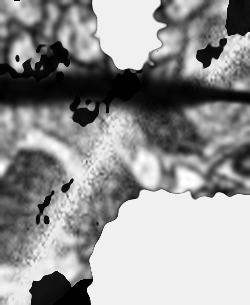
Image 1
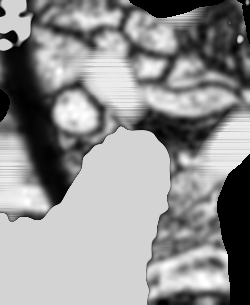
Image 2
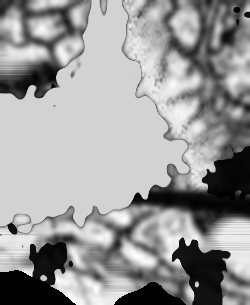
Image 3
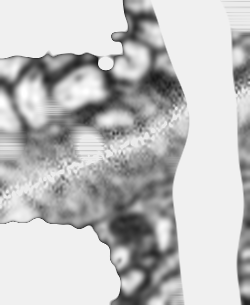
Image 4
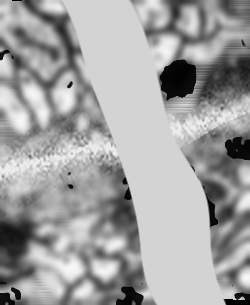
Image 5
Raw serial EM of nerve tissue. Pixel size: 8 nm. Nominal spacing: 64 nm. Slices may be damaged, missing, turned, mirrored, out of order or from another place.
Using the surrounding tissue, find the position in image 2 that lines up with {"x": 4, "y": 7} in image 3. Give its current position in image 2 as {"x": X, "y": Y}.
{"x": 196, "y": 47}

